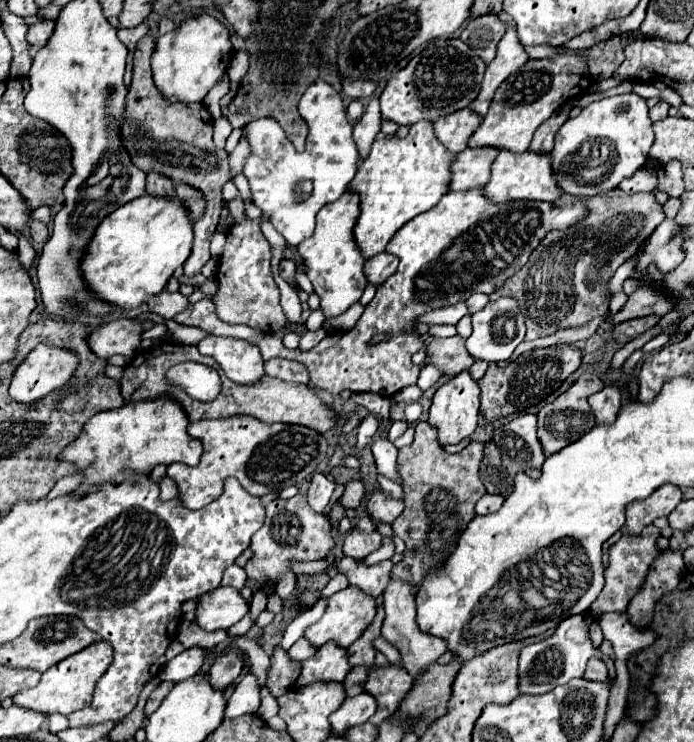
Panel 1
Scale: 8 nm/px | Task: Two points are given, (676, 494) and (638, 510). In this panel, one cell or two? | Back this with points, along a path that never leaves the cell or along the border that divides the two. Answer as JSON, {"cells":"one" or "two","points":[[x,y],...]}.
{"cells":"one","points":[[668,503],[639,508]]}

